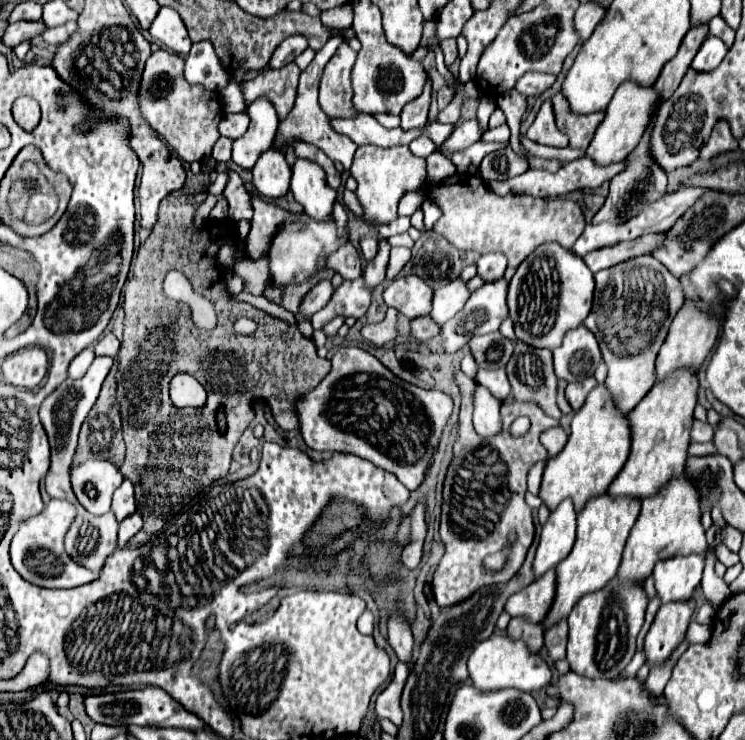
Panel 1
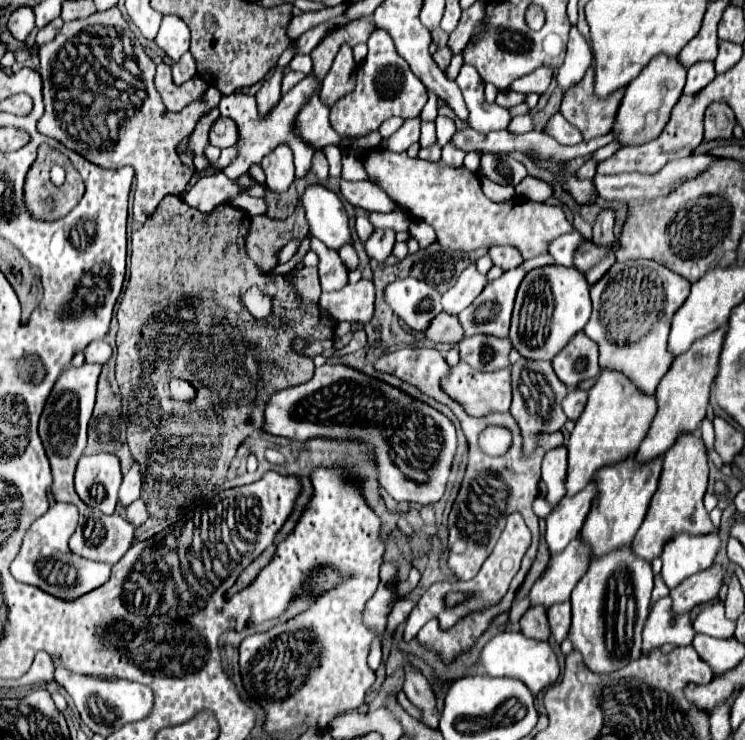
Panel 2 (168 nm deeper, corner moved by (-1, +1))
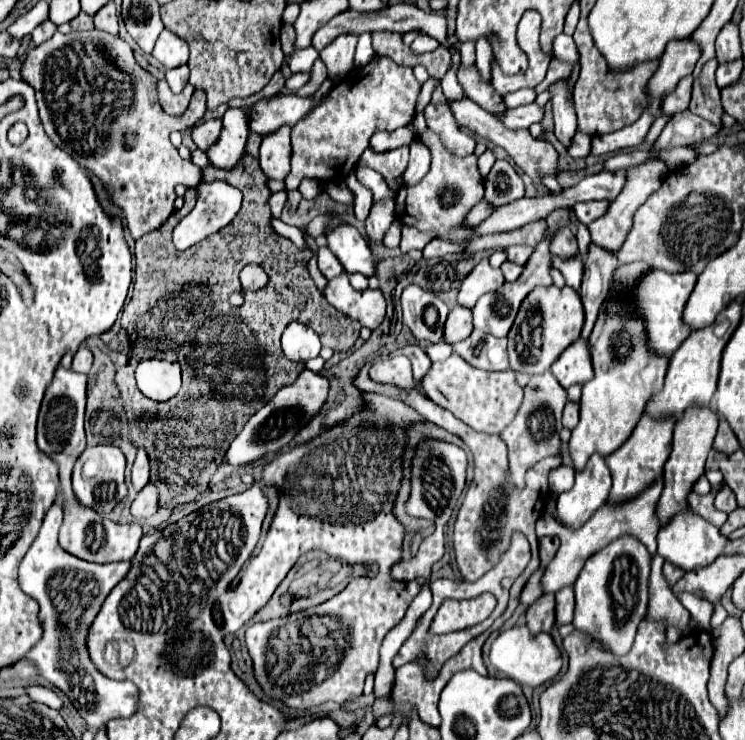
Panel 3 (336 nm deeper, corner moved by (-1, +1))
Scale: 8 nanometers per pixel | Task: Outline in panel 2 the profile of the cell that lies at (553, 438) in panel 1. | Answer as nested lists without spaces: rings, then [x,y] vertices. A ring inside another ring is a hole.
[[[555,447],[549,449],[543,457],[543,481],[547,483],[547,503],[551,507],[555,507],[559,503],[559,499],[565,495],[565,487],[563,487],[563,479],[565,479],[565,471],[567,471],[567,447]]]

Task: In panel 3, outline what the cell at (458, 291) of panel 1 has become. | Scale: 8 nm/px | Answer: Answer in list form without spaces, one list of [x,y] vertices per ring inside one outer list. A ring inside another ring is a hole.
[[[483,259],[463,281],[457,303],[463,307],[473,307],[477,303],[477,299],[485,293],[497,291],[497,287],[501,287],[505,283],[505,277],[501,273],[501,269],[493,269],[489,265],[489,259]]]

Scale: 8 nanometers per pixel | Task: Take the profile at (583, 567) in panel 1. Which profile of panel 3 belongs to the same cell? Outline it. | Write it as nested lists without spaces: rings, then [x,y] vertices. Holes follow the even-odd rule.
[[[643,413],[631,437],[627,439],[627,443],[605,457],[613,475],[613,487],[607,499],[609,503],[621,503],[625,499],[639,495],[663,475],[663,465],[671,451],[671,437],[673,437],[675,421],[677,419],[665,419],[665,423],[657,423],[657,419],[649,419],[649,415]]]

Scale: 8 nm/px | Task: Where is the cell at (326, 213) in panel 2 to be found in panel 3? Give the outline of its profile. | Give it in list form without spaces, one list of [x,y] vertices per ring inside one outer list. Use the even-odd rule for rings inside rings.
[[[343,223],[337,229],[327,231],[327,241],[345,273],[361,273],[365,277],[375,275],[375,255],[355,227]]]

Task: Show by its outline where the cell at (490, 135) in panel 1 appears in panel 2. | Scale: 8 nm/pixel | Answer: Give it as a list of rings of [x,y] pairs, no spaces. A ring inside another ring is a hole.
[[[525,115],[525,117],[513,117],[509,127],[507,127],[507,131],[511,131],[511,133],[527,133],[531,129],[533,129],[533,121],[531,121],[529,115]]]

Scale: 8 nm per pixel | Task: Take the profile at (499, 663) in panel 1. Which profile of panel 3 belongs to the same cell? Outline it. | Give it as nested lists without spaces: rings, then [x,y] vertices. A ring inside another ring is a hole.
[[[515,625],[511,629],[505,629],[499,633],[499,637],[493,641],[491,645],[491,653],[489,653],[491,665],[495,667],[495,671],[503,677],[515,679],[521,685],[529,685],[529,687],[539,687],[545,681],[553,679],[559,669],[561,669],[561,651],[557,649],[557,645],[553,643],[549,633],[537,633],[531,635],[531,631],[523,625]]]

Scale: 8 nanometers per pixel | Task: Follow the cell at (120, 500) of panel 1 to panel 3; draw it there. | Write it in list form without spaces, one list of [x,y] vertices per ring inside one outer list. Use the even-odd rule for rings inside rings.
[[[143,449],[137,451],[133,471],[131,471],[131,481],[137,491],[141,491],[149,483],[149,455]]]

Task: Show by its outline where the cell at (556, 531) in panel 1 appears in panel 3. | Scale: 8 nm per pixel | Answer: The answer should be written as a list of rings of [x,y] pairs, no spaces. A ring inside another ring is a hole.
[[[593,453],[583,471],[575,473],[573,489],[559,495],[559,519],[569,529],[581,527],[609,497],[611,471],[603,455]]]

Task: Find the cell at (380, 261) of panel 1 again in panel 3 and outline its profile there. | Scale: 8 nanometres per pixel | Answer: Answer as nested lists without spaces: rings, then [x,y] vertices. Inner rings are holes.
[[[373,201],[373,207],[369,211],[369,217],[365,221],[367,235],[371,241],[381,241],[383,233],[389,229],[389,225],[395,221],[395,201]]]

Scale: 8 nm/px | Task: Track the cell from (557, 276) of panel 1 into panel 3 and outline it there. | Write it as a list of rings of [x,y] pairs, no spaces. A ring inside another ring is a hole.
[[[537,287],[533,289],[527,299],[521,303],[521,309],[517,313],[517,319],[509,331],[509,369],[519,371],[525,375],[541,375],[545,373],[557,357],[573,343],[579,339],[583,327],[583,305],[579,299],[579,293],[573,291],[571,287]],[[539,313],[541,315],[541,339],[531,341],[531,331],[529,331],[529,319]]]

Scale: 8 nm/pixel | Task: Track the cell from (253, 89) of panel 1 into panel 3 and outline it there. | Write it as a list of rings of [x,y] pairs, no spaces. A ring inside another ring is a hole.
[[[293,73],[293,75],[287,79],[285,87],[287,87],[289,91],[299,91],[309,79],[311,79],[311,73]]]

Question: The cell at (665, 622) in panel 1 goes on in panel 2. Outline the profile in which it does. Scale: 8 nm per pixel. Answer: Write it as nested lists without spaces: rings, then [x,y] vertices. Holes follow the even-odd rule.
[[[709,567],[689,579],[685,583],[677,585],[671,589],[671,599],[673,599],[673,615],[683,615],[689,613],[697,603],[709,601],[719,593],[719,587],[725,579],[725,567]]]

